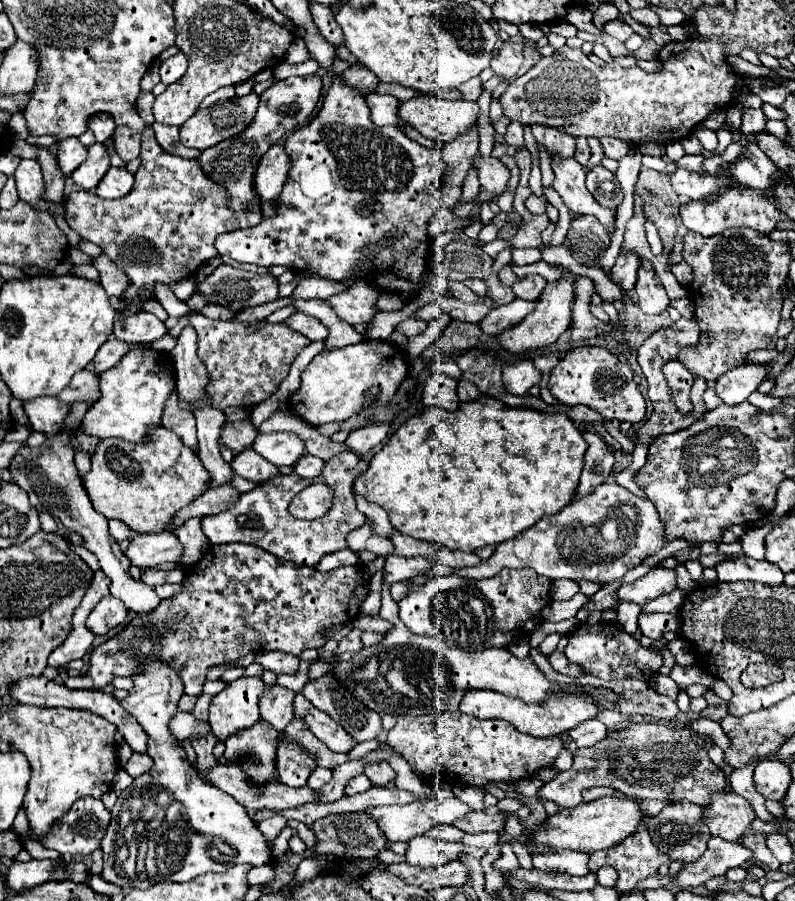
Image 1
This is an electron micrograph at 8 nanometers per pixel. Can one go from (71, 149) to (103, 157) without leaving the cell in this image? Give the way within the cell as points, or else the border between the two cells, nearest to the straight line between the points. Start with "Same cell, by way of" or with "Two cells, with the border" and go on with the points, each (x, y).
Two cells, with the border (70, 176), (73, 173), (73, 170), (76, 170), (87, 159), (88, 147)

